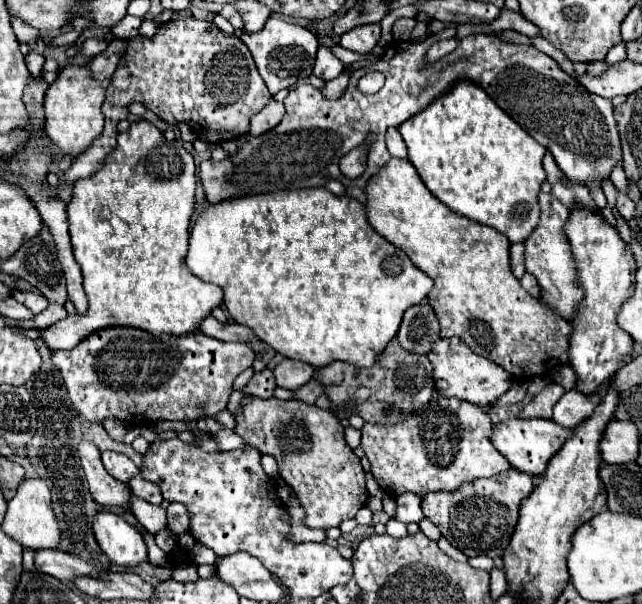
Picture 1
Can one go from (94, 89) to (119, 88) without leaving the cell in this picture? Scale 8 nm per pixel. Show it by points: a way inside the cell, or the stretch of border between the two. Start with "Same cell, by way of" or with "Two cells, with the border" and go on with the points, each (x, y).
Two cells, with the border (72, 159), (84, 154), (103, 133), (104, 116), (102, 105), (106, 98), (110, 79), (112, 79), (122, 56), (126, 52), (128, 41)

